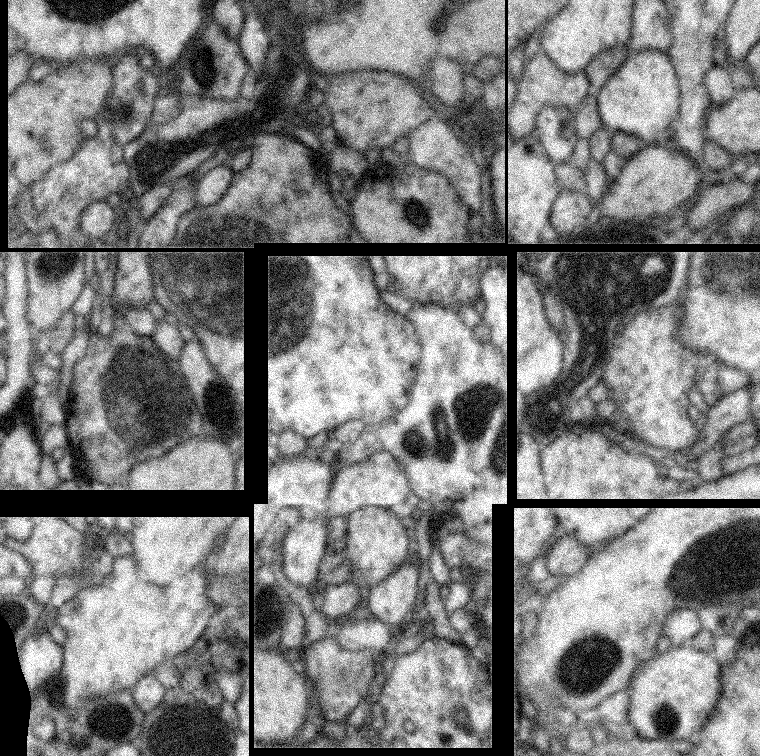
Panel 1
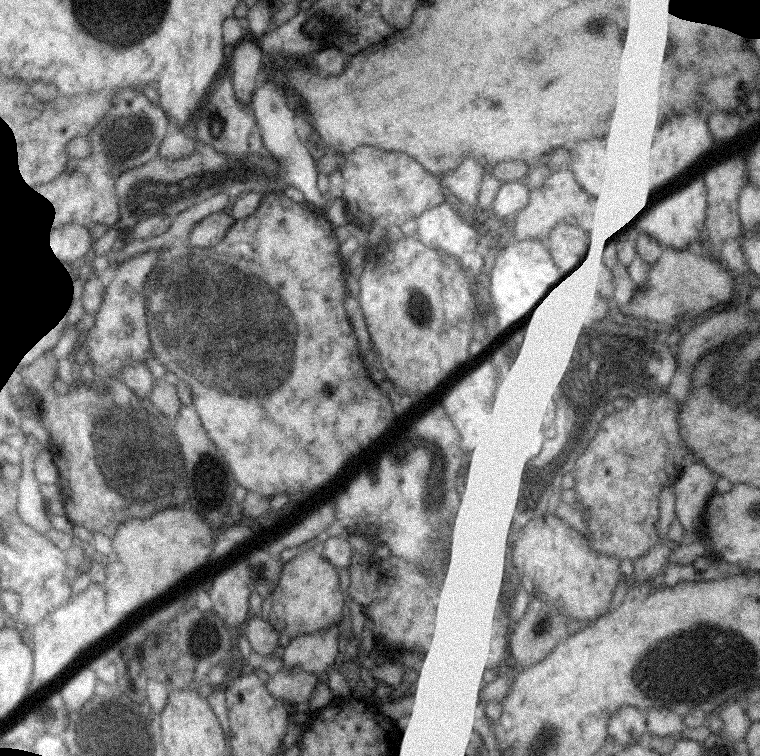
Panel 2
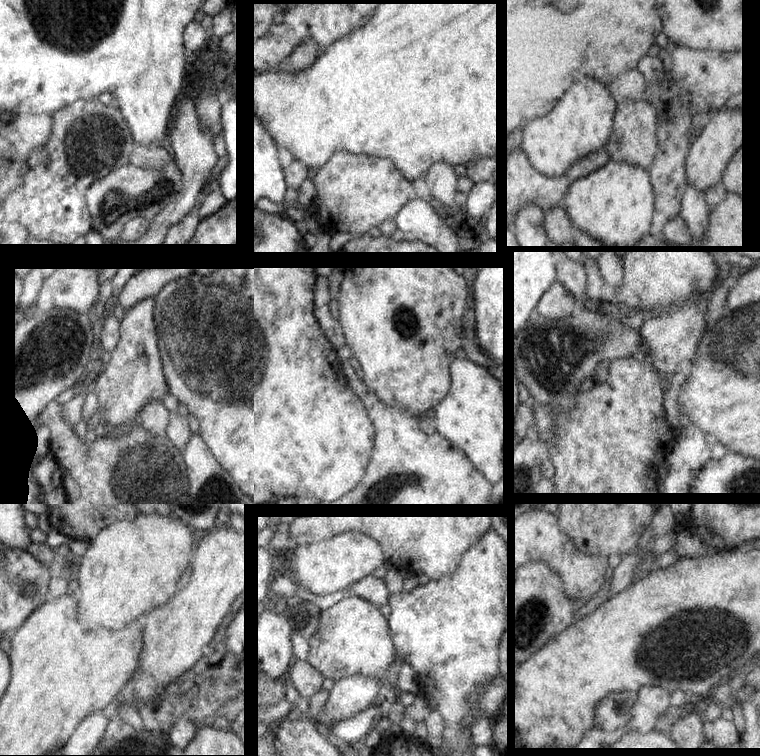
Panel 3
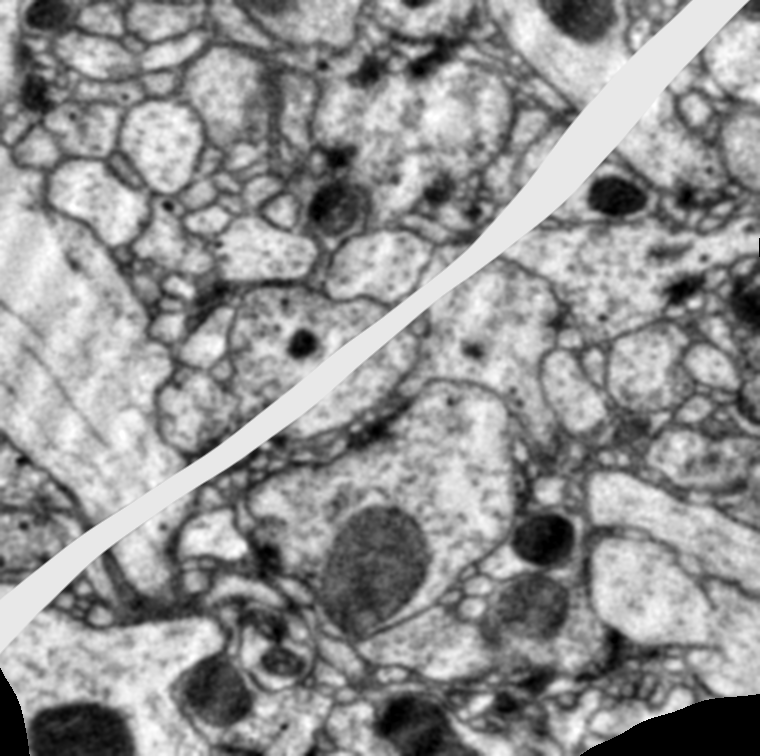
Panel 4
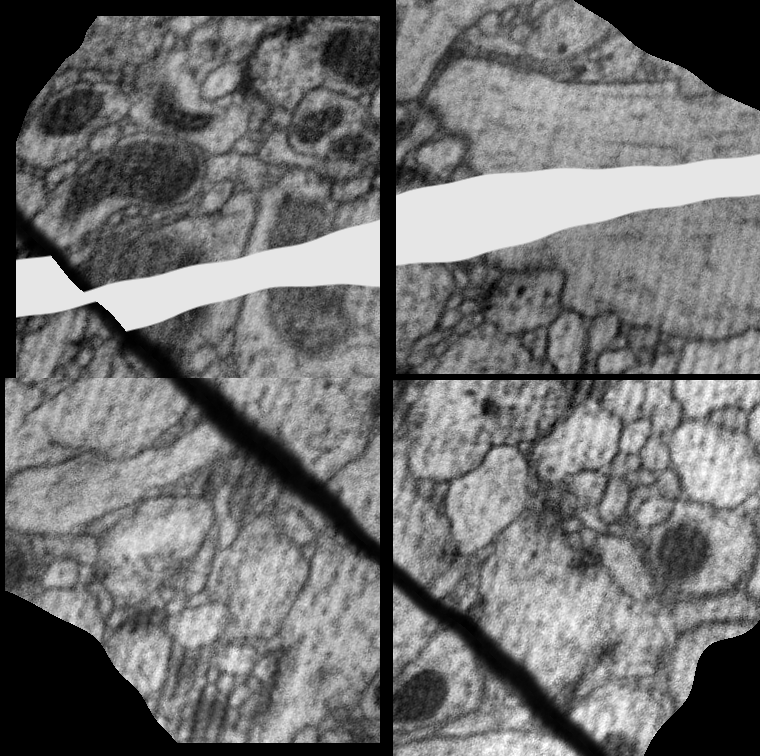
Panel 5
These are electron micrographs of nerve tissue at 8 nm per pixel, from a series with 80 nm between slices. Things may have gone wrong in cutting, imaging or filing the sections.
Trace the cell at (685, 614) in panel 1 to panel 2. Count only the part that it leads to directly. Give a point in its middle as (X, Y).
(626, 728)

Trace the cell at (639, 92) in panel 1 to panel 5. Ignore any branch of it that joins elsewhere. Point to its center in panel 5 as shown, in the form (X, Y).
(716, 468)

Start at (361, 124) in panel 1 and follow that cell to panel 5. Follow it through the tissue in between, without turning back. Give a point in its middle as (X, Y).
(520, 304)

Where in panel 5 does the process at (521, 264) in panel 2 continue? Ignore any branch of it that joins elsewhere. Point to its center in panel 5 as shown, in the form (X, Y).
(589, 440)

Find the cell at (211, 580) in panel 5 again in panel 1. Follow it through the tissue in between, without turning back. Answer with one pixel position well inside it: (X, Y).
(376, 544)

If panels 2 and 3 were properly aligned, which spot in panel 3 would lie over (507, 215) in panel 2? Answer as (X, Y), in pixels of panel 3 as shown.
(477, 203)

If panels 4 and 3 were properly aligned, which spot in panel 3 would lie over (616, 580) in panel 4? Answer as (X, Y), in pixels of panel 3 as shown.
(149, 555)

